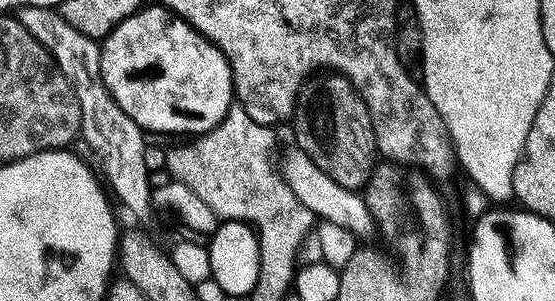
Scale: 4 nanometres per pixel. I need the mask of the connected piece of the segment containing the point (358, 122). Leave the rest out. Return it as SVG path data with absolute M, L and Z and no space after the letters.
M329 71L306 81L301 91L301 98L297 101L297 112L291 124L293 124L293 133L297 136L296 148L303 150L315 163L315 167L319 167L319 171L335 179L339 187L354 191L364 190L373 177L374 168L379 161L377 136L367 103L347 78L342 77L340 73Z

